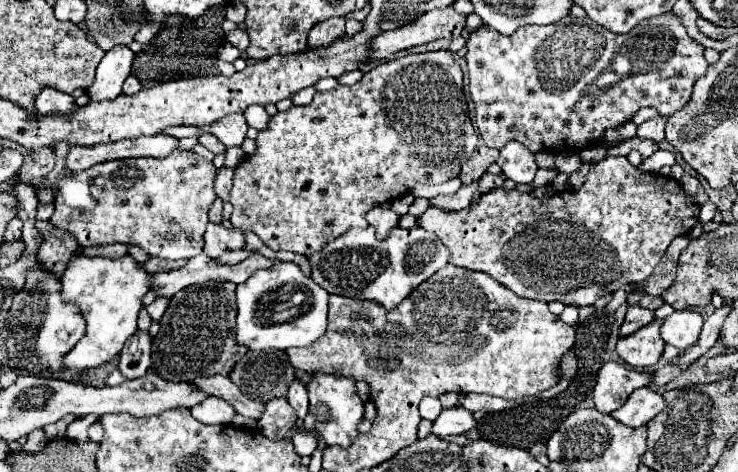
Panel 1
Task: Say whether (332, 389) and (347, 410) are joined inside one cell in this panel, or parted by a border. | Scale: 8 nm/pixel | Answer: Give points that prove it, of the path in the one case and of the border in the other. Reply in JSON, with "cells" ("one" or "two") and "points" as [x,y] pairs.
{"cells":"one","points":[[336,400]]}

